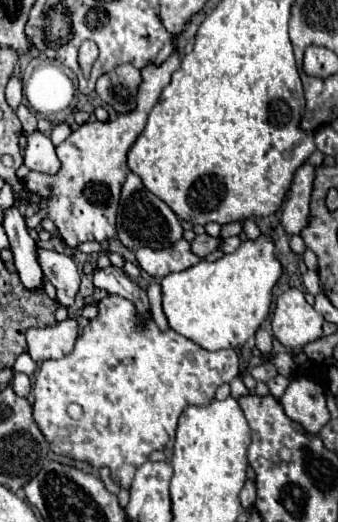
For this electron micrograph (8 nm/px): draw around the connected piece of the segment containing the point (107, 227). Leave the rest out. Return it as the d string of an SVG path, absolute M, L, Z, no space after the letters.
M174 50L162 64L150 62L146 64L140 74L142 82L138 86L136 106L126 114L116 114L108 122L86 122L76 132L70 134L58 148L56 154L62 162L62 168L56 176L44 176L40 172L30 172L24 178L24 184L30 192L38 192L42 196L40 210L30 218L34 226L40 224L42 218L50 218L66 246L78 248L86 240L104 242L110 236L116 236L116 210L120 188L124 184L128 166L126 156L136 138L142 134L148 114L160 98L162 88L170 82L170 76L180 66L180 54Z

